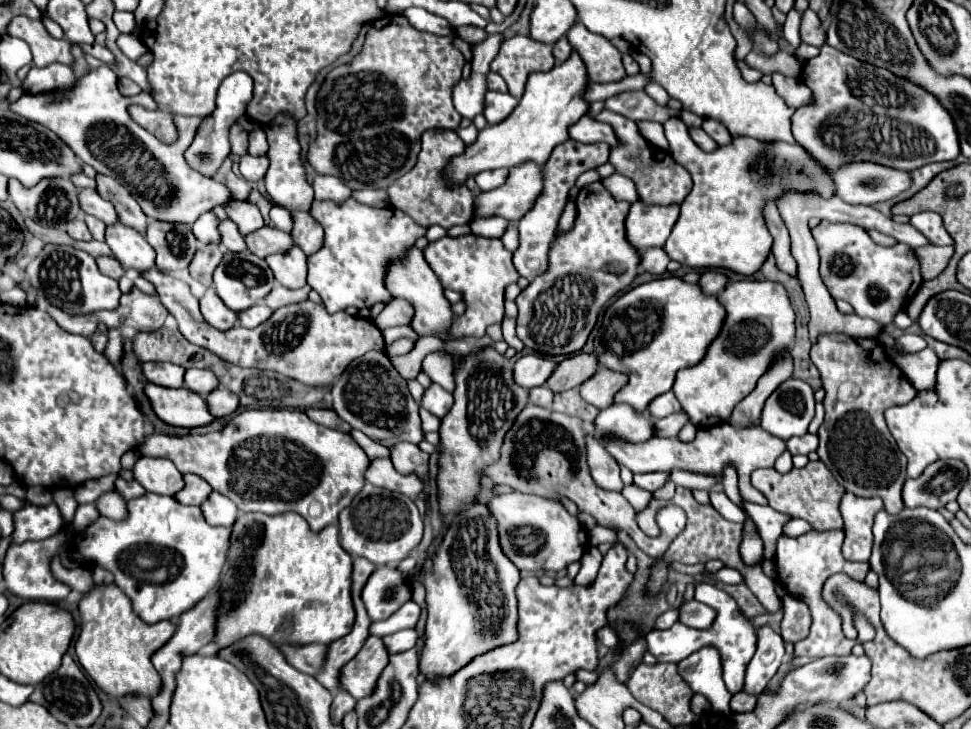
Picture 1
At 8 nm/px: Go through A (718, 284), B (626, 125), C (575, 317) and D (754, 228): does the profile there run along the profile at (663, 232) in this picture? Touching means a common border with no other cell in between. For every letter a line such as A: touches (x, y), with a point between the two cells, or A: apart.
A: apart
B: touches (657, 204)
C: touches (626, 233)
D: touches (673, 226)

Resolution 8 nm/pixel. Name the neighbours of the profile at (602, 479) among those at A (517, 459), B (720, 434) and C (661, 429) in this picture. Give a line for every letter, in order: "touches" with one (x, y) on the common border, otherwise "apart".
A: touches (590, 471)
B: touches (610, 453)
C: apart

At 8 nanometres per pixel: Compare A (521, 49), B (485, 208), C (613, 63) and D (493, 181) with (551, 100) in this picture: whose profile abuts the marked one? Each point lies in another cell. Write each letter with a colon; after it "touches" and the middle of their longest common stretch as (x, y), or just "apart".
A: touches (531, 73)
B: touches (526, 161)
C: touches (584, 63)
D: touches (491, 169)

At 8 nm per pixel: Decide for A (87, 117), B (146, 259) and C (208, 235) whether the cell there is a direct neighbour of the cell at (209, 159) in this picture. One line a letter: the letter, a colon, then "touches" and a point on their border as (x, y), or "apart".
A: touches (186, 151)
B: apart
C: apart

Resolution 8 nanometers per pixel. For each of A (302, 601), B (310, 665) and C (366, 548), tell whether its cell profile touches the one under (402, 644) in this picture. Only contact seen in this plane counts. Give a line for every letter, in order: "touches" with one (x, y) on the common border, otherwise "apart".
A: apart
B: apart
C: apart

